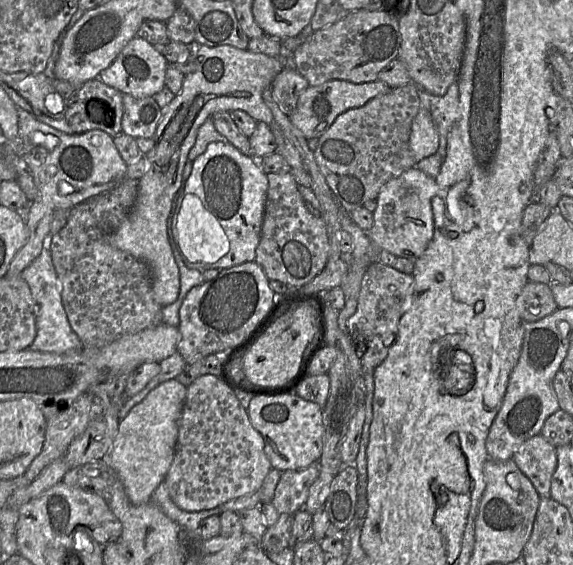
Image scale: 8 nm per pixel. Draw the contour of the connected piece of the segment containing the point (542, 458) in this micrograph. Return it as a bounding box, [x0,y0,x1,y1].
[511,434,557,498]

